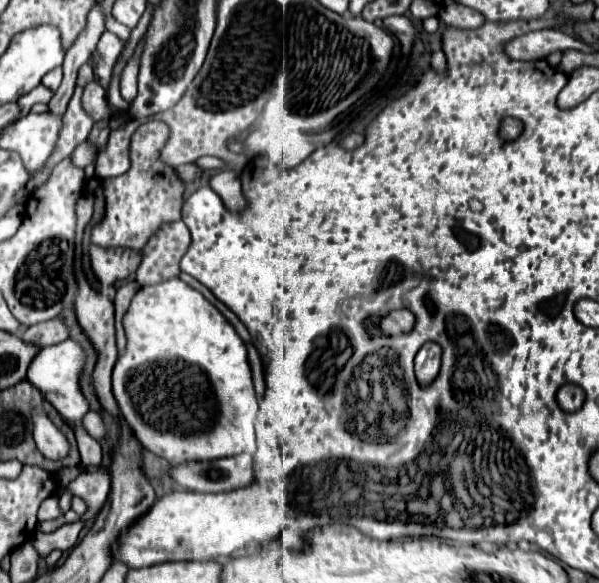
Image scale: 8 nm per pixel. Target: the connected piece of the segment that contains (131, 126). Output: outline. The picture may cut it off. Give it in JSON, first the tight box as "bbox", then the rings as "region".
{"bbox":[95,120,141,178],"region":[[[129,120],[123,126],[111,130],[105,148],[97,154],[95,160],[95,176],[111,178],[125,174],[129,170],[129,140],[133,132],[139,128],[141,120]]]}

